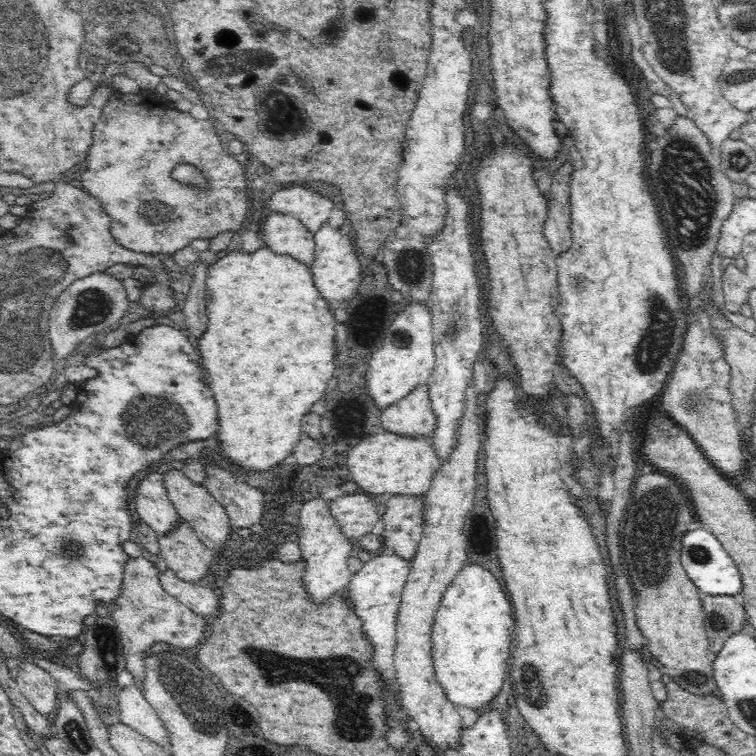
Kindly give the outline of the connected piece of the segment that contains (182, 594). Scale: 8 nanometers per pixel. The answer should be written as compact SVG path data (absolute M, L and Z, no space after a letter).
M170 568L159 574L162 589L172 597L190 608L198 616L207 620L214 618L220 611L219 597L207 586L198 583L187 583L180 580Z

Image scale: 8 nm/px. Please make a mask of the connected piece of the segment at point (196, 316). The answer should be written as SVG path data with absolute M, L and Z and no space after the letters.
M198 262L193 271L193 282L189 292L180 300L179 309L184 314L184 324L190 336L196 336L196 338L200 338L206 332L206 306L204 306L202 280L205 280L209 263Z

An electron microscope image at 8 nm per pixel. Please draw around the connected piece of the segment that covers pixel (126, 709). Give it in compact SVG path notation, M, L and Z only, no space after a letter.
M134 685L126 687L118 694L118 700L122 724L158 746L169 747L166 725L142 691Z

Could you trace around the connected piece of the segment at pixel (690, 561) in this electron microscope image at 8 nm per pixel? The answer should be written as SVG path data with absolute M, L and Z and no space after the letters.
M703 527L690 530L682 538L680 552L679 557L685 571L700 591L710 595L722 594L730 597L742 593L743 581L735 562L725 551L722 543L710 531Z

